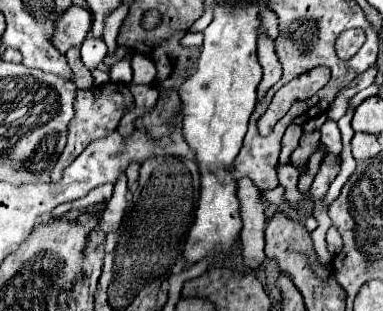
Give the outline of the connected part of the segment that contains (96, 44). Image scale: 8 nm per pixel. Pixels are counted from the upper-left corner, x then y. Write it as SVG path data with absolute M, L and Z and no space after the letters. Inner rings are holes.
M87 37L80 48L81 60L91 71L96 69L97 65L103 62L102 56L107 55L107 46L102 39Z

